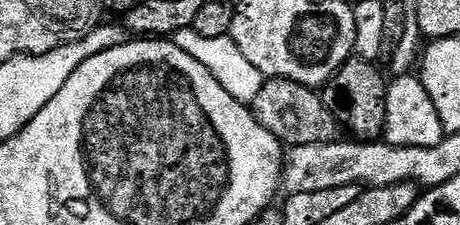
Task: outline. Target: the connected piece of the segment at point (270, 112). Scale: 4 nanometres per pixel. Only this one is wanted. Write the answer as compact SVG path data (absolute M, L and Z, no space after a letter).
M283 77L263 80L252 102L252 112L255 119L286 147L308 143L328 143L337 141L340 137L338 120L330 114L330 109L322 101L321 96L307 85L301 85Z

